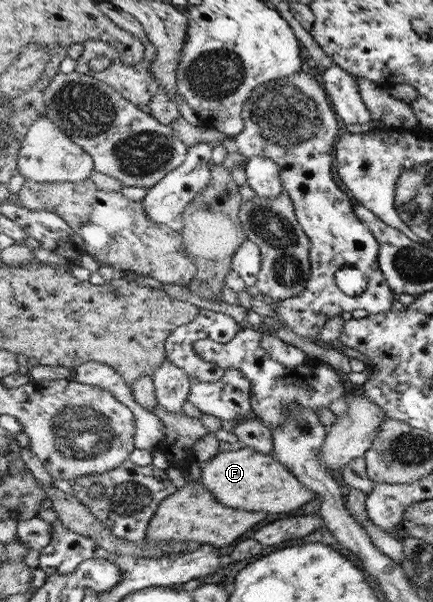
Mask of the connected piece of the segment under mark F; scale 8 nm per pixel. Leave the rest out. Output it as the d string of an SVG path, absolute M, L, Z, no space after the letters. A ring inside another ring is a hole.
M244 445L217 453L211 461L204 463L200 476L200 483L210 490L221 504L249 512L296 513L303 504L317 497L316 492L307 488L272 454L263 454Z

